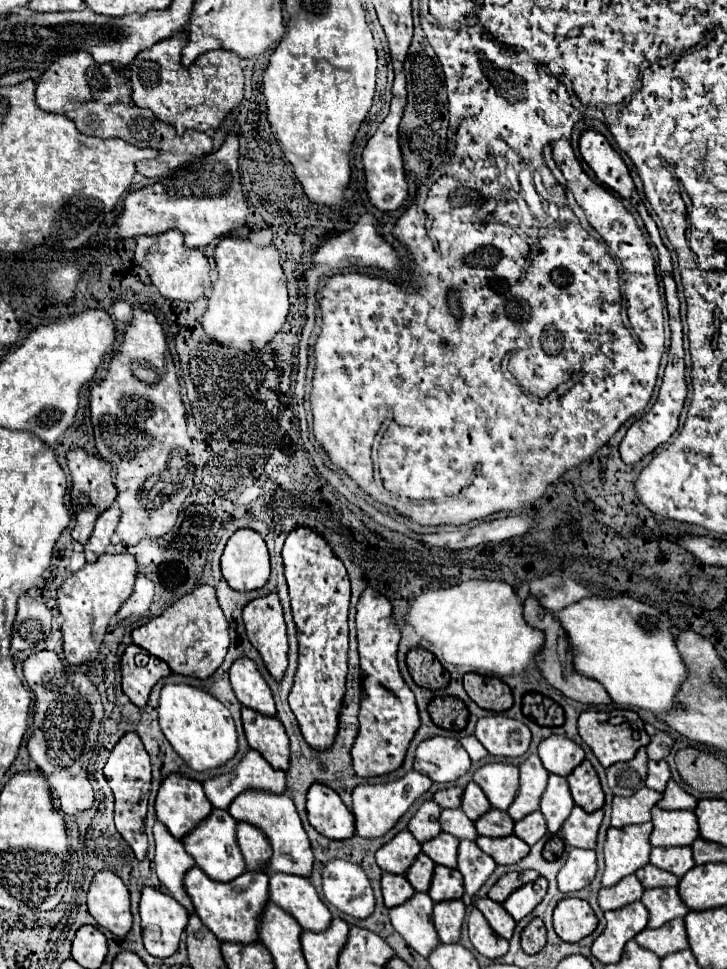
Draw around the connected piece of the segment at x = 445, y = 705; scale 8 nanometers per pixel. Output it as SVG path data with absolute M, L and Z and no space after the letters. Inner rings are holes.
M444 696L444 698L434 698L428 706L430 718L436 726L440 728L450 728L450 726L458 726L456 730L464 728L464 724L468 722L468 708L460 698L454 696Z

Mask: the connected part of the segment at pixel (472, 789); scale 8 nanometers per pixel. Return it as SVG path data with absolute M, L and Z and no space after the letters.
M468 782L464 794L462 794L462 810L470 816L470 820L480 818L490 808L490 802L486 794L478 788L478 784Z

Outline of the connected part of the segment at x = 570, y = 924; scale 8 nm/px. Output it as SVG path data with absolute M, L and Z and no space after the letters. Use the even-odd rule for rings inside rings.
M564 898L554 908L554 930L564 942L578 942L592 934L598 920L586 900Z

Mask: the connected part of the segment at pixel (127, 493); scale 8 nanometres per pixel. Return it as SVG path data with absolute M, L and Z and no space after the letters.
M140 308L134 310L134 322L126 326L124 344L114 354L106 378L90 390L90 410L92 428L98 454L108 460L116 472L118 506L122 518L116 532L124 544L138 544L144 538L160 538L172 530L182 510L184 500L190 496L194 486L194 462L192 462L192 442L186 432L186 410L180 400L178 376L174 372L172 358L166 354L166 338L162 326L156 322L154 314Z

